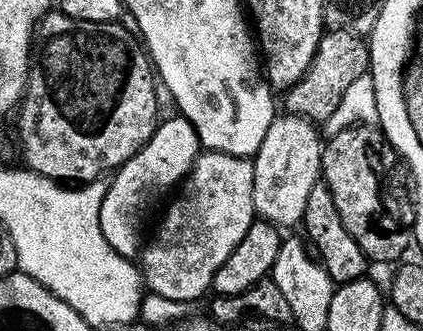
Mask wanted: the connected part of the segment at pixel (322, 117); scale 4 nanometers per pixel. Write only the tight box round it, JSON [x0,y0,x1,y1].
[286,29,371,123]

